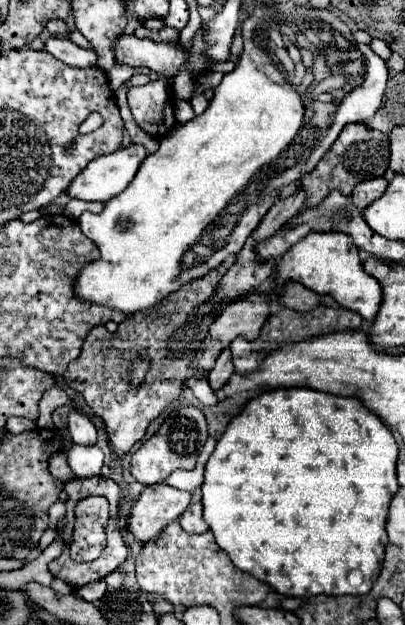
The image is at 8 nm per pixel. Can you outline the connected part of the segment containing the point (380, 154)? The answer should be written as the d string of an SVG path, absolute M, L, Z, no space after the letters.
M365 124L345 126L345 130L339 134L339 138L327 150L327 154L319 160L319 164L313 168L313 172L309 172L309 174L305 174L305 178L301 178L301 186L307 192L305 208L317 206L317 202L321 202L325 198L325 194L335 188L341 190L345 196L349 196L351 190L355 188L355 184L369 180L369 178L385 176L387 166L389 166L389 136L387 134L367 128Z

